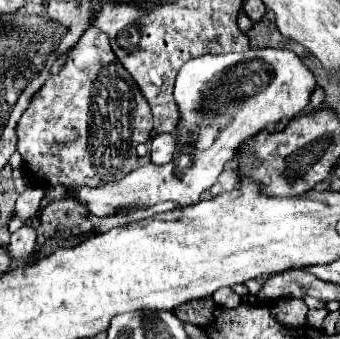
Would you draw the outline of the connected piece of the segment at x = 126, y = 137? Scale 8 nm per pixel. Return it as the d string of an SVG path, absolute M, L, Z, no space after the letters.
M86 28L86 32L82 34L82 38L78 40L78 44L70 50L70 60L66 60L64 68L56 74L50 76L42 88L32 96L30 106L26 108L26 112L22 114L18 126L16 126L16 134L18 134L18 152L24 158L26 170L30 170L30 176L36 176L40 180L46 180L46 184L66 184L66 186L94 186L94 184L104 184L108 180L114 180L112 172L130 172L132 166L136 164L136 146L140 142L148 142L150 140L150 132L152 132L152 112L150 106L146 104L140 88L134 84L134 78L124 70L124 66L118 62L116 54L110 48L110 40L104 32L100 32L98 28Z

